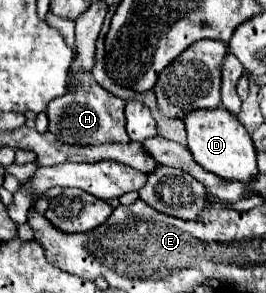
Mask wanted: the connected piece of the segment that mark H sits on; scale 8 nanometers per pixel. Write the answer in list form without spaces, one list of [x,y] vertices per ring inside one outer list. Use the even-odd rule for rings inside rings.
[[[69,71],[69,87],[63,97],[57,97],[47,107],[49,131],[69,145],[101,145],[101,143],[129,143],[125,131],[125,103],[99,87],[91,73]]]

